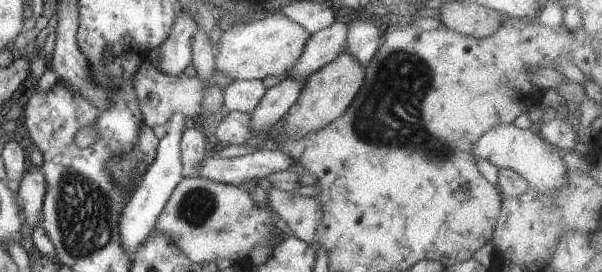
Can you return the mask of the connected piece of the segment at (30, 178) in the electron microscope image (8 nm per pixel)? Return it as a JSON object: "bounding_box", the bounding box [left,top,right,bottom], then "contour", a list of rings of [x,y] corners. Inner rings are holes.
{"bounding_box":[19,166,47,229],"contour":[[[38,166],[32,167],[22,178],[19,185],[19,199],[21,200],[21,217],[23,223],[33,229],[41,223],[43,199],[47,183]]]}

